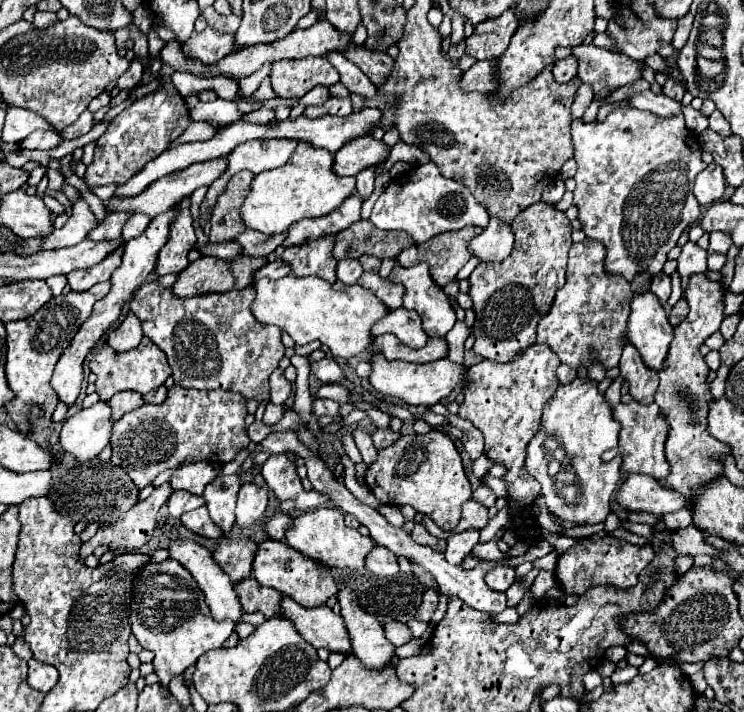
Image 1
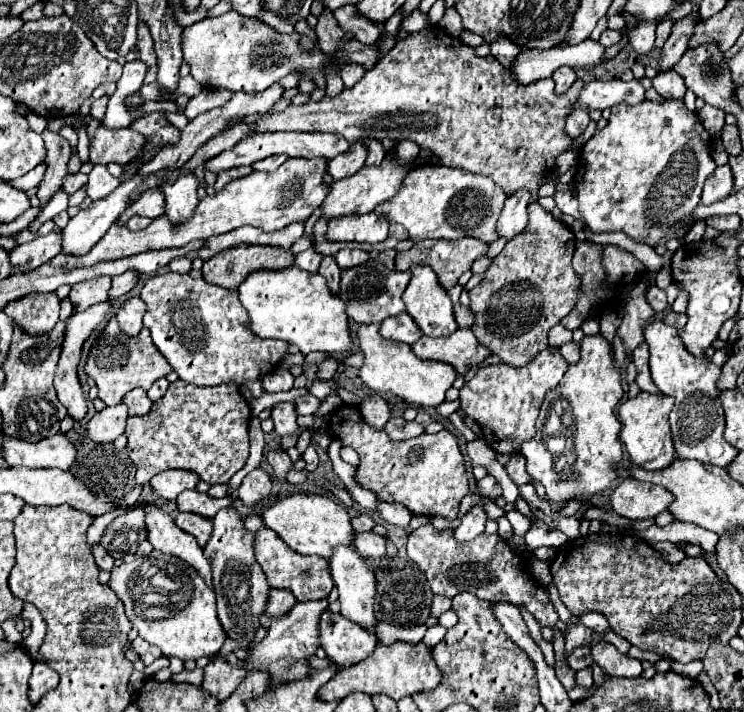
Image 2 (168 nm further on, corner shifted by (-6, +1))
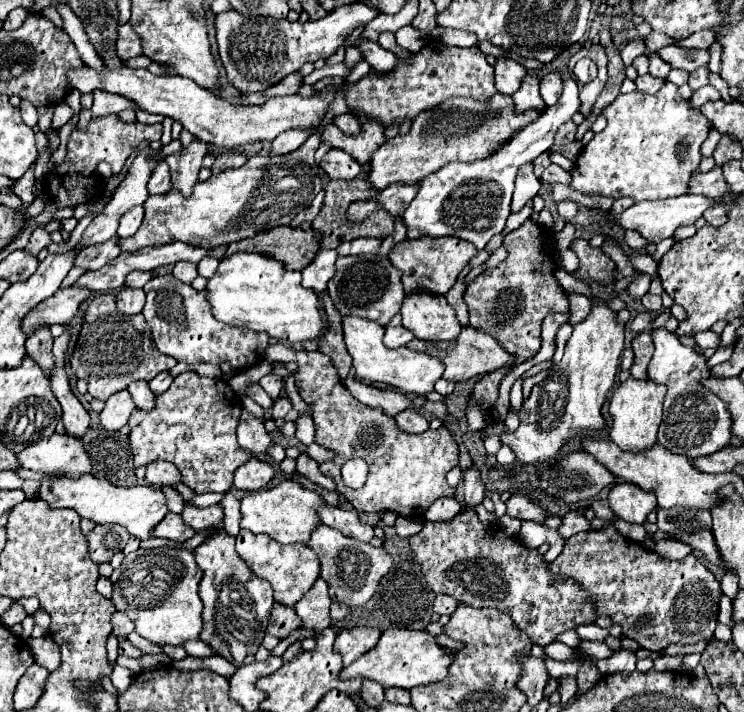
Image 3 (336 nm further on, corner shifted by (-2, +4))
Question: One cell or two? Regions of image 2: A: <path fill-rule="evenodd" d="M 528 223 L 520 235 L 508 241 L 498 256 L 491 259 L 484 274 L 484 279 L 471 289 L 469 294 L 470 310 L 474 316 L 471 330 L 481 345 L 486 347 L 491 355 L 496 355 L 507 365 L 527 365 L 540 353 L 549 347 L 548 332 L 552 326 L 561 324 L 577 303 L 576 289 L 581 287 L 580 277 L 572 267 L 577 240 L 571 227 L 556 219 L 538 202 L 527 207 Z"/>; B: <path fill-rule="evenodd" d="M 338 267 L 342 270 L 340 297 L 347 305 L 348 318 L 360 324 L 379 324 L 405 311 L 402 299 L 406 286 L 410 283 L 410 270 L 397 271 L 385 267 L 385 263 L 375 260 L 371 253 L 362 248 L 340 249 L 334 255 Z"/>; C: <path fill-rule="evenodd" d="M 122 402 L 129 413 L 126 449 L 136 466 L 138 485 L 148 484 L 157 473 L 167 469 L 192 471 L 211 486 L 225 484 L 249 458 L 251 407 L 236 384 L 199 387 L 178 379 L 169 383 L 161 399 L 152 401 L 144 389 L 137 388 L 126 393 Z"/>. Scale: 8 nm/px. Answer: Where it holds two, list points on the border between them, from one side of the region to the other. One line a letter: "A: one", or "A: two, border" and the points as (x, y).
A: one
B: two, border (371, 256), (363, 263), (342, 270)
C: two, border (153, 401), (149, 409), (143, 414), (129, 416)

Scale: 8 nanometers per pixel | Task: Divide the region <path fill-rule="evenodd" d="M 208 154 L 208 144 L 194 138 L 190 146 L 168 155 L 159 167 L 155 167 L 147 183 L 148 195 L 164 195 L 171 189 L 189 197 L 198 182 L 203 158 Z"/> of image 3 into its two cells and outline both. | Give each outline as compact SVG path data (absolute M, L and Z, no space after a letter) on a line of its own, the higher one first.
M194 138L190 146L183 146L180 151L174 152L174 154L168 155L164 163L168 164L171 173L171 189L180 191L181 195L189 197L194 184L198 182L199 171L203 167L203 158L208 154L208 144L200 141L200 139Z
M161 162L155 167L147 183L148 195L164 195L171 190L171 173L168 164Z

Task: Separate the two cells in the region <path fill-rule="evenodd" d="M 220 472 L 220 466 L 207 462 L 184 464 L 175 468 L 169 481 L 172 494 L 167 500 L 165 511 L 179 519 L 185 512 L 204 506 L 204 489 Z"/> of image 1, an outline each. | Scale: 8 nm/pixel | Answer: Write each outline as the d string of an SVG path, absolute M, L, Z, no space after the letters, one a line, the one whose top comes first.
M197 462L180 465L170 478L171 491L186 491L195 496L203 495L207 484L219 476L221 467L217 464Z
M172 491L170 499L167 500L165 511L173 518L179 519L185 512L196 510L206 504L204 495L195 496L186 491Z

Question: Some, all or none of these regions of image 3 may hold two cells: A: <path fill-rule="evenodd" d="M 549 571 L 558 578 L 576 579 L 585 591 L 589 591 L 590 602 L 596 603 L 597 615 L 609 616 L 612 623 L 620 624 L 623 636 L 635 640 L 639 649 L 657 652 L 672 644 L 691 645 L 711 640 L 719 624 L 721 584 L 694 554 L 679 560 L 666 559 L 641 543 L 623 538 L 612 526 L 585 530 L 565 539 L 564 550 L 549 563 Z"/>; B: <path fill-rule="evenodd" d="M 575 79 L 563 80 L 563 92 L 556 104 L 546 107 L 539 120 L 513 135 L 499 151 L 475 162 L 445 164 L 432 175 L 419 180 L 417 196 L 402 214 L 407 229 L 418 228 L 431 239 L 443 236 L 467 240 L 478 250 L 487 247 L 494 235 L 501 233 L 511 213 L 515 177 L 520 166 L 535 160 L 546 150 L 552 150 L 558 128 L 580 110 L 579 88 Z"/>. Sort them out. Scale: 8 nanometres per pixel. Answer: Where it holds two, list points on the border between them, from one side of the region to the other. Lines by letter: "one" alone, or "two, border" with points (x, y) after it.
A: one
B: one

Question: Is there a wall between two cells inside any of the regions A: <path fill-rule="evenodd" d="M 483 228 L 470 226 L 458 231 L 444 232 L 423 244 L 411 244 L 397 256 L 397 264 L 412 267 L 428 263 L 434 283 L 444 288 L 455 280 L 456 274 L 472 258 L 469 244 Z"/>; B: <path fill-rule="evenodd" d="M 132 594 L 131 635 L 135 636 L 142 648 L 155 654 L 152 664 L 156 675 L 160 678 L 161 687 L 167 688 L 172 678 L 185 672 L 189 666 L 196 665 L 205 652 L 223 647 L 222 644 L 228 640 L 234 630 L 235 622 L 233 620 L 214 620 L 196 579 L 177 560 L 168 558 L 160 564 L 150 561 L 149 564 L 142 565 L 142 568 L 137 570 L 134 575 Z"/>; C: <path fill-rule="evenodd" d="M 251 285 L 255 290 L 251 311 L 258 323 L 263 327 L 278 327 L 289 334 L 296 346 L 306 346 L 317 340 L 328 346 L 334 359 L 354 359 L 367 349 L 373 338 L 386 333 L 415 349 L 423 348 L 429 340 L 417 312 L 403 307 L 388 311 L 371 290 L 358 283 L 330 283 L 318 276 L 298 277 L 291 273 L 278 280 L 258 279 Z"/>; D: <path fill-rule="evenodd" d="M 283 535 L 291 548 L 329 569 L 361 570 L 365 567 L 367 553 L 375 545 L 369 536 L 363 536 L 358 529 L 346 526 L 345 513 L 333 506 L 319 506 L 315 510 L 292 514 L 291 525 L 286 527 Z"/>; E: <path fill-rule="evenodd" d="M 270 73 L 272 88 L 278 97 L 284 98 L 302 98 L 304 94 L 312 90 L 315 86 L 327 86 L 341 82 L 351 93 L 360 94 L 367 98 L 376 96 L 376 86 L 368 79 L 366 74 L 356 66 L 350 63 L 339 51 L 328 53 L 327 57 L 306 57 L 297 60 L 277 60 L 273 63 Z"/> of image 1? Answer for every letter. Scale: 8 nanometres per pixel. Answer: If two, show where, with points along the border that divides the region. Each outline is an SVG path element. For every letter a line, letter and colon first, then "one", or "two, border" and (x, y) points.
A: one
B: one
C: two, border (389, 311), (380, 317), (369, 329), (369, 333), (373, 337)
D: one
E: two, border (327, 56), (329, 63), (339, 73), (339, 81)

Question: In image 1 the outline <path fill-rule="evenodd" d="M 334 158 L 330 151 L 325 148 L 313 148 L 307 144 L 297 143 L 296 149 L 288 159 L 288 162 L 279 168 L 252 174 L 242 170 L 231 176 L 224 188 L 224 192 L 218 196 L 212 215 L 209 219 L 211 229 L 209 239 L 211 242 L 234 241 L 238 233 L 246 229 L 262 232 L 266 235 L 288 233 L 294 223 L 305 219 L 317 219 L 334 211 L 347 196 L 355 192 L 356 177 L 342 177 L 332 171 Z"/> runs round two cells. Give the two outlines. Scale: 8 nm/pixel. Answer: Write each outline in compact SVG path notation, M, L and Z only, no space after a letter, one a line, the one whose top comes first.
M297 143L286 164L255 174L242 205L239 205L239 219L246 229L274 235L288 233L291 226L300 220L326 216L338 208L356 188L356 177L342 177L332 171L333 161L333 155L325 148Z
M242 170L229 178L209 219L212 224L209 231L211 242L234 241L238 233L246 230L246 226L239 219L239 205L242 205L243 197L246 196L254 176L252 172Z

